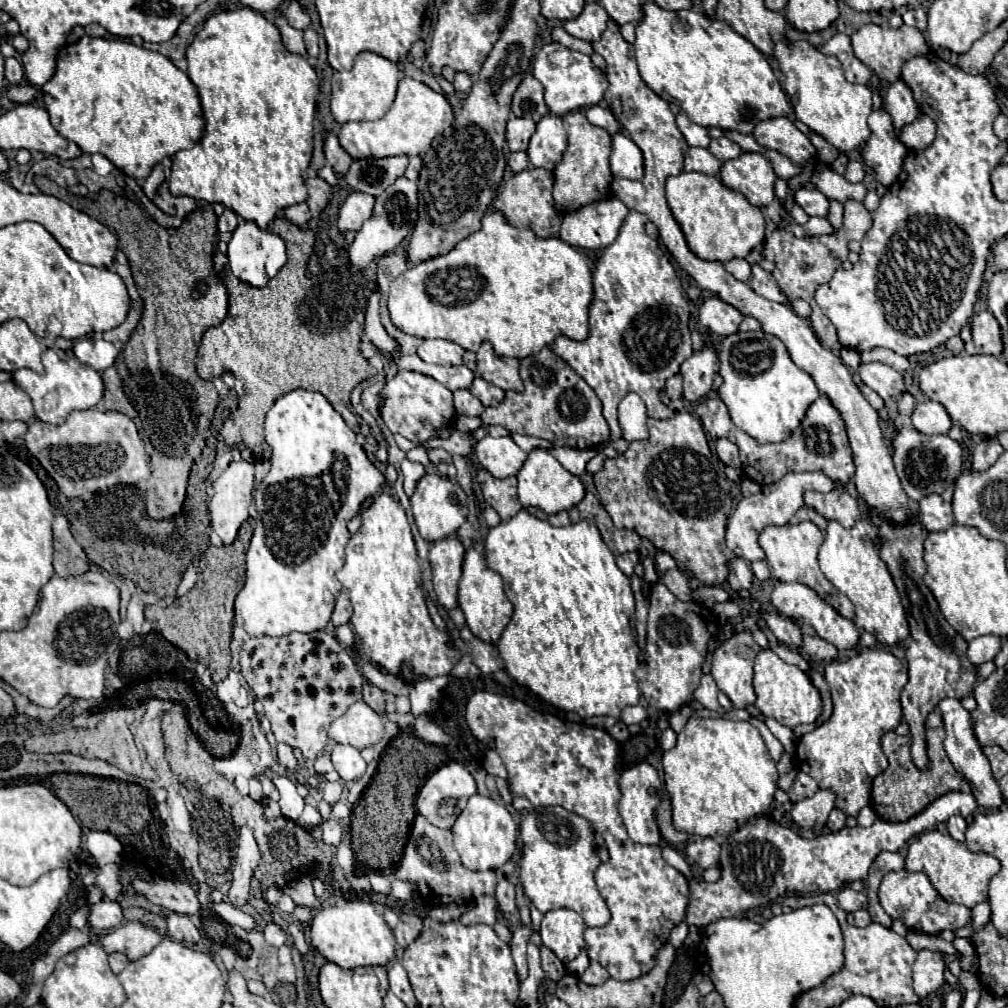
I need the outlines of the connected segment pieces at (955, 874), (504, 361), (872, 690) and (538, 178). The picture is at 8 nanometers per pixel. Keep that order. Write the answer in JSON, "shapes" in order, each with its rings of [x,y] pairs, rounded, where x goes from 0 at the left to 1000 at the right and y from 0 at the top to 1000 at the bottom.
{"shapes":[[[[930,822],[918,824],[904,838],[898,852],[898,862],[902,864],[918,864],[930,886],[941,894],[957,900],[967,900],[973,894],[979,894],[981,874],[991,864],[991,852],[981,846],[965,846],[957,836],[947,834],[943,828],[934,826]]],[[[477,340],[473,348],[473,372],[499,388],[519,388],[519,380],[515,376],[515,356],[493,354],[487,340]]],[[[852,644],[852,648],[840,656],[820,658],[818,676],[826,693],[826,709],[814,721],[795,731],[791,739],[791,759],[793,765],[805,769],[813,777],[813,783],[824,783],[830,789],[830,803],[838,809],[850,809],[864,797],[864,777],[868,769],[882,759],[874,743],[874,731],[894,717],[892,689],[900,678],[900,662],[878,644]]],[[[523,166],[517,172],[511,172],[505,180],[499,182],[493,197],[491,207],[501,213],[501,217],[509,225],[527,225],[535,235],[553,235],[559,213],[551,207],[551,199],[547,193],[547,170],[535,166]]]]}

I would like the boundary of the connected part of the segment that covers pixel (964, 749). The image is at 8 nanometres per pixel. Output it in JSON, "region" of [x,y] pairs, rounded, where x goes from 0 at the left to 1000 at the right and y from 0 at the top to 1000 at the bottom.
{"region":[[[936,693],[932,697],[932,703],[934,703],[934,709],[936,709],[936,717],[938,717],[938,725],[939,725],[939,731],[938,731],[938,745],[943,753],[943,757],[949,761],[949,765],[953,765],[953,769],[961,775],[963,779],[963,785],[969,793],[969,797],[973,801],[979,801],[979,803],[987,803],[995,797],[995,789],[993,789],[993,783],[991,783],[991,777],[987,775],[985,767],[983,767],[983,759],[981,759],[981,753],[977,751],[967,727],[965,727],[965,717],[963,717],[963,709],[961,705],[953,699],[951,693]]]}

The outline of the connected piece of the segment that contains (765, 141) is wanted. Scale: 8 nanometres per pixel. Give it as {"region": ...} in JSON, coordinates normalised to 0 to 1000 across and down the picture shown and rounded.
{"region":[[[767,116],[755,120],[747,128],[749,140],[757,148],[769,148],[783,156],[789,164],[799,164],[805,156],[809,156],[809,146],[781,116]]]}

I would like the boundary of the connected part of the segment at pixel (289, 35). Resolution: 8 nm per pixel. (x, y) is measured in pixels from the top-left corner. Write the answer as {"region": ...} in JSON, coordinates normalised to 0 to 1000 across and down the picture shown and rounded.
{"region":[[[277,17],[277,19],[273,21],[273,25],[275,25],[277,31],[279,31],[283,49],[289,51],[289,53],[295,53],[295,55],[301,55],[301,57],[303,57],[305,51],[303,51],[303,43],[301,43],[301,31],[295,31],[295,29],[287,27],[287,23],[283,23],[281,17]]]}

